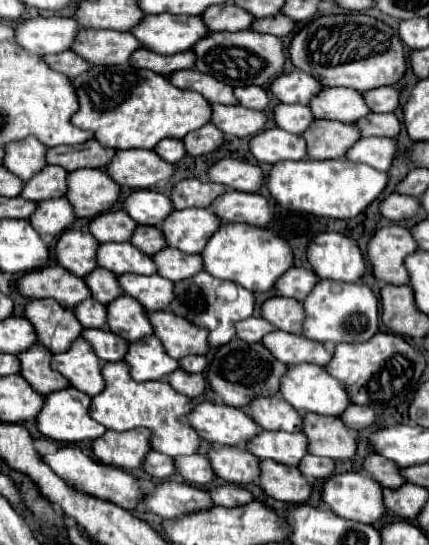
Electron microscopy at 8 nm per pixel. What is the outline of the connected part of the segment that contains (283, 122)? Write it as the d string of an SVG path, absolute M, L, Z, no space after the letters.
M278 103L274 107L274 123L288 133L300 135L302 131L306 131L306 127L310 127L312 121L314 117L310 115L310 109L306 105Z

